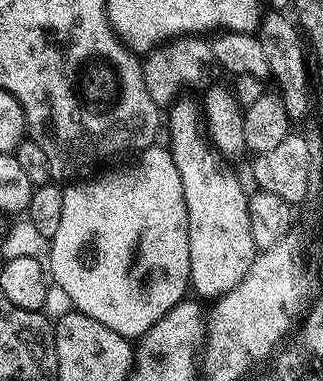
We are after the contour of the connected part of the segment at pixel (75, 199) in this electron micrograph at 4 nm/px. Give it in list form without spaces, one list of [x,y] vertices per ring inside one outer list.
[[[165,145],[149,146],[133,160],[127,162],[130,163],[120,167],[119,170],[110,170],[107,174],[100,175],[99,178],[87,177],[85,180],[75,181],[63,189],[64,209],[60,212],[60,228],[56,231],[56,236],[50,239],[48,274],[57,286],[64,288],[64,292],[68,292],[70,305],[77,313],[86,314],[92,320],[100,320],[100,324],[104,324],[104,328],[112,328],[112,332],[116,332],[120,336],[137,340],[149,332],[176,303],[183,301],[191,289],[188,212],[186,211],[184,184],[180,180],[180,172],[176,172],[176,162],[172,160],[170,151]]]

